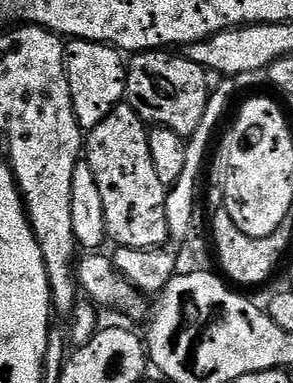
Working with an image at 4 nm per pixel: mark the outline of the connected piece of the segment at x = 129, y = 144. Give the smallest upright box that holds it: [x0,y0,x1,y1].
[83,103,169,249]

